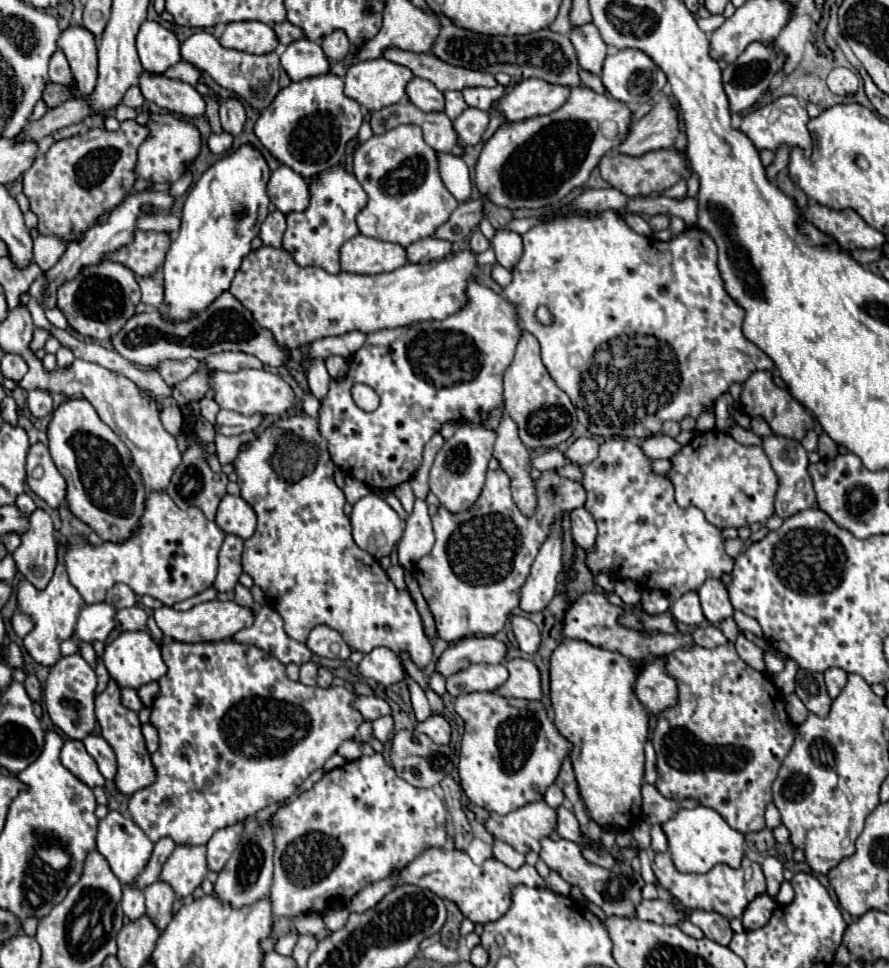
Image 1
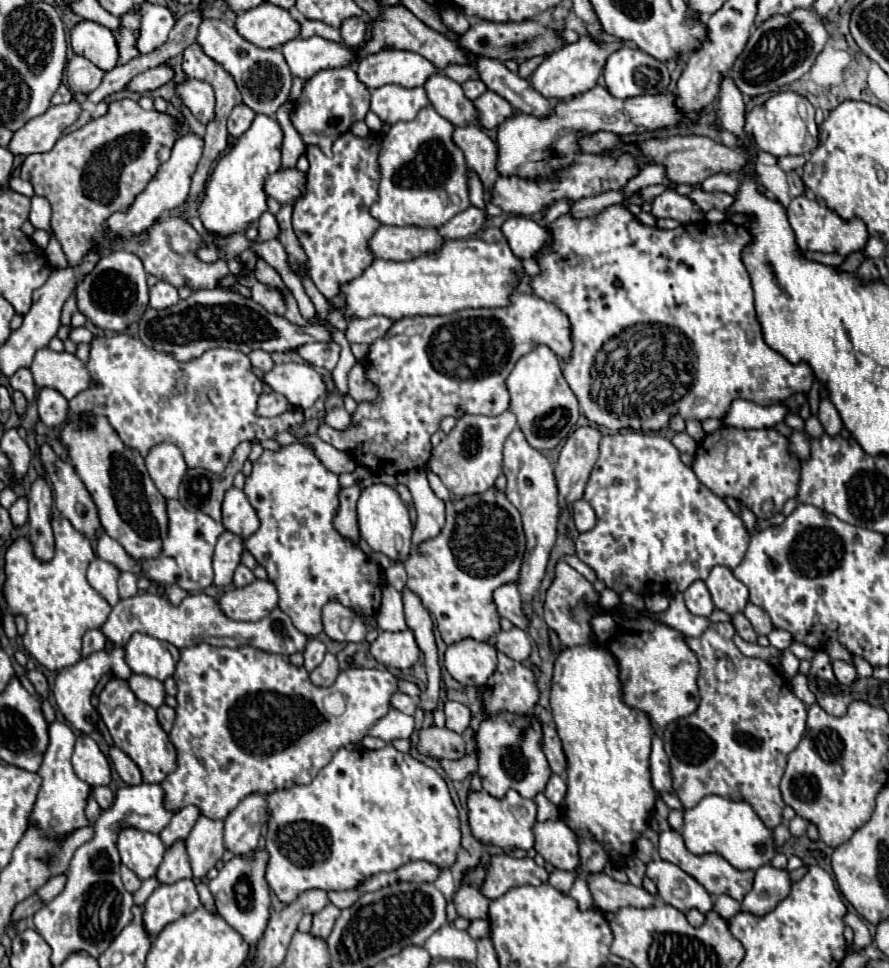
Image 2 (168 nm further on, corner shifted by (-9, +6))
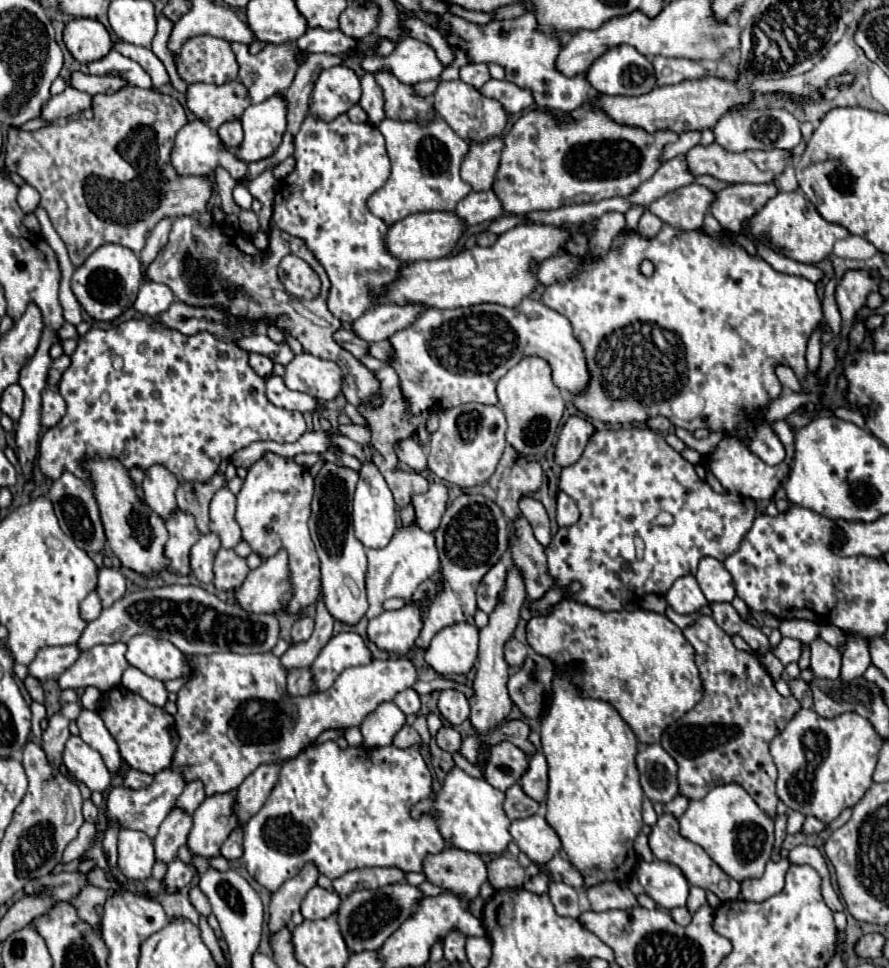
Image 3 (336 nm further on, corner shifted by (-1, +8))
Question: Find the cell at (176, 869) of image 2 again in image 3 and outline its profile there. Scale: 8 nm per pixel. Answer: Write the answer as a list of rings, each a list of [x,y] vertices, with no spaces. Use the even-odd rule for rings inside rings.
[[[172,807],[168,817],[162,821],[158,835],[154,837],[156,857],[170,863],[178,855],[180,845],[186,845],[190,829],[192,829],[192,815],[188,815],[178,807]]]

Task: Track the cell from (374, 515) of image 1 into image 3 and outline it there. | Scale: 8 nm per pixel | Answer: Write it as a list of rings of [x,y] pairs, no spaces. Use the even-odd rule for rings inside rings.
[[[364,463],[362,469],[360,469],[360,481],[358,481],[356,495],[354,495],[352,523],[354,523],[354,533],[362,541],[362,545],[364,547],[374,547],[374,549],[386,547],[390,537],[394,535],[394,531],[398,527],[398,515],[396,515],[394,497],[392,497],[384,477],[380,475],[380,471],[376,469],[374,463]]]

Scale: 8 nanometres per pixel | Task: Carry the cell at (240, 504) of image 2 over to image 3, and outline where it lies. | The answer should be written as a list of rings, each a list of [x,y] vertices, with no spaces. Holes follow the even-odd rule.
[[[222,487],[210,501],[210,531],[220,537],[224,549],[232,549],[242,541],[242,531],[234,521],[234,511],[236,495],[228,487]]]

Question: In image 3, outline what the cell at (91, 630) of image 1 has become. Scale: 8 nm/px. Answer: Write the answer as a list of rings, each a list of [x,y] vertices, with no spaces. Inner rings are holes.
[[[76,645],[66,647],[44,647],[36,653],[34,661],[28,665],[28,671],[38,681],[58,679],[76,659],[80,651]]]

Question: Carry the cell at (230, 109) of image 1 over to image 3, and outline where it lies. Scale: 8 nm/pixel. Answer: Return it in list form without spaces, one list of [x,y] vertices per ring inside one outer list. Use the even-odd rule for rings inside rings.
[[[230,121],[230,123],[222,125],[222,127],[218,129],[218,135],[220,135],[220,139],[222,139],[230,149],[238,149],[238,147],[242,145],[242,139],[244,139],[240,121]]]

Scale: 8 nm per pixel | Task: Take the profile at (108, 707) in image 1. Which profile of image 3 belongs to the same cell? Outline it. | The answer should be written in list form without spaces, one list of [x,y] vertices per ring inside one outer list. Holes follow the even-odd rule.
[[[120,685],[102,693],[102,699],[96,711],[102,717],[110,735],[116,739],[124,761],[132,769],[156,775],[162,769],[168,769],[172,765],[172,755],[176,751],[178,733],[174,727],[174,717],[166,713],[162,707],[150,705],[146,699],[142,699],[140,695]]]

